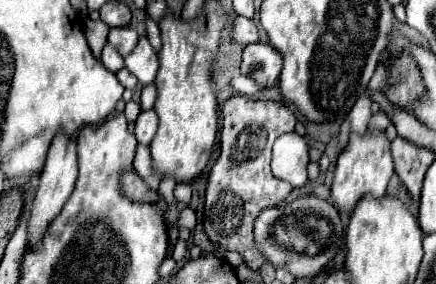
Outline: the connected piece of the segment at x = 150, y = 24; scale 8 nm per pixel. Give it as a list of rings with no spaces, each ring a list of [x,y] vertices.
[[[146,17],[146,35],[148,35],[152,47],[158,51],[160,49],[160,31],[158,31],[158,25],[152,17]]]

